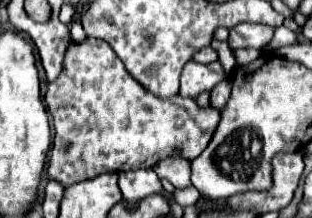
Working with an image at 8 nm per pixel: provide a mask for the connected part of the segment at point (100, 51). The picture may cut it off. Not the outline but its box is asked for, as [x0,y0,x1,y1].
[45,38,219,186]

